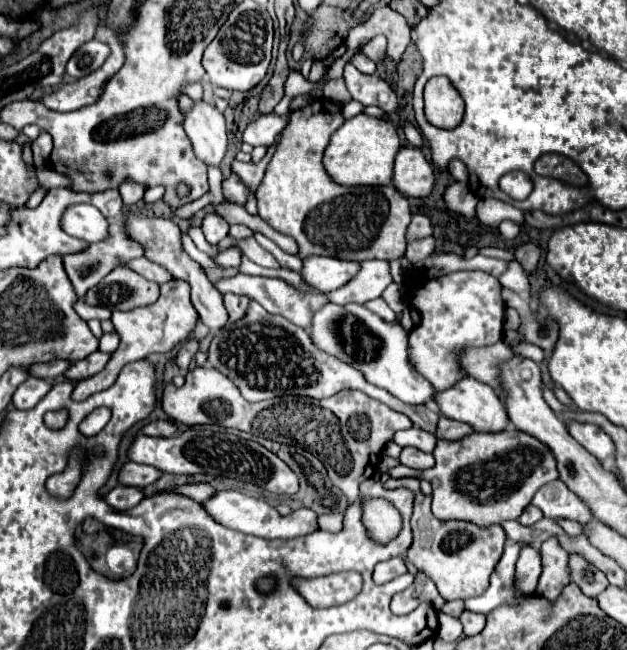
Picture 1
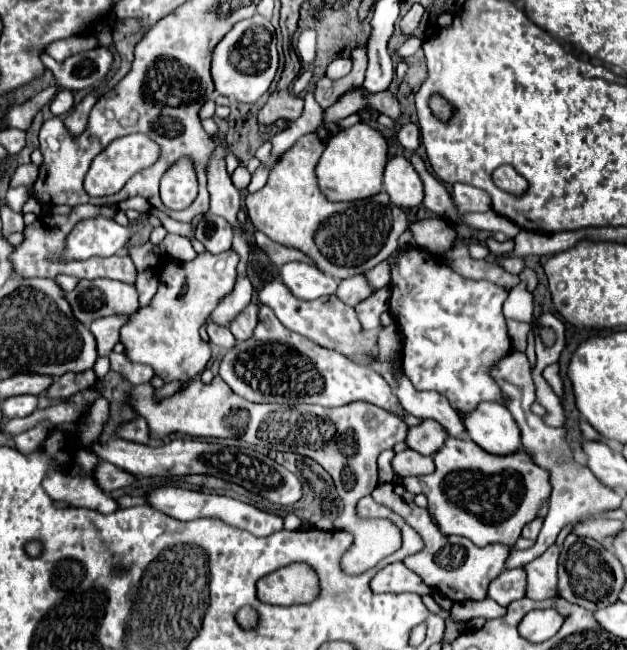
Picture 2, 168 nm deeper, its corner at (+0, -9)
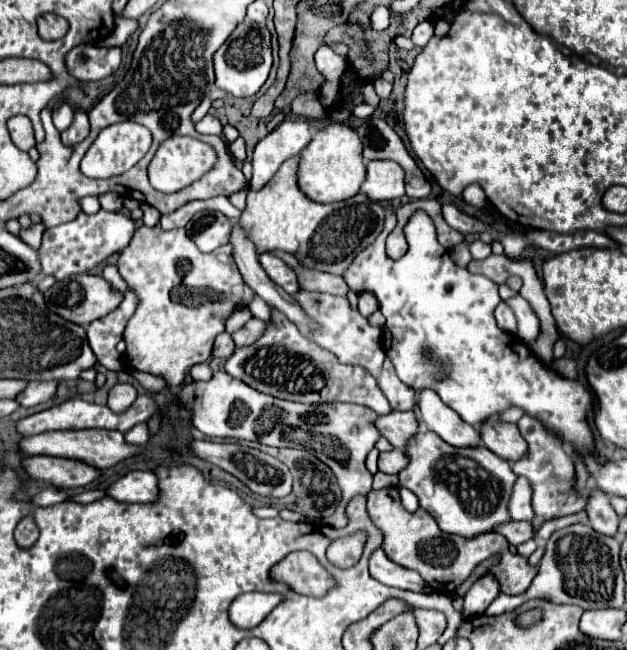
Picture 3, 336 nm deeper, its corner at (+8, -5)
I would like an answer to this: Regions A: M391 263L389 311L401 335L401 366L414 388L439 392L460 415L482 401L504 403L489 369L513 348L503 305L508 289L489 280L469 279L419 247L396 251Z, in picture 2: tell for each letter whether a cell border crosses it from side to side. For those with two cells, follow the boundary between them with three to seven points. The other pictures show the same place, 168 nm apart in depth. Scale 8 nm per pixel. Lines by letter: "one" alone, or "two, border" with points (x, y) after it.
A: one

